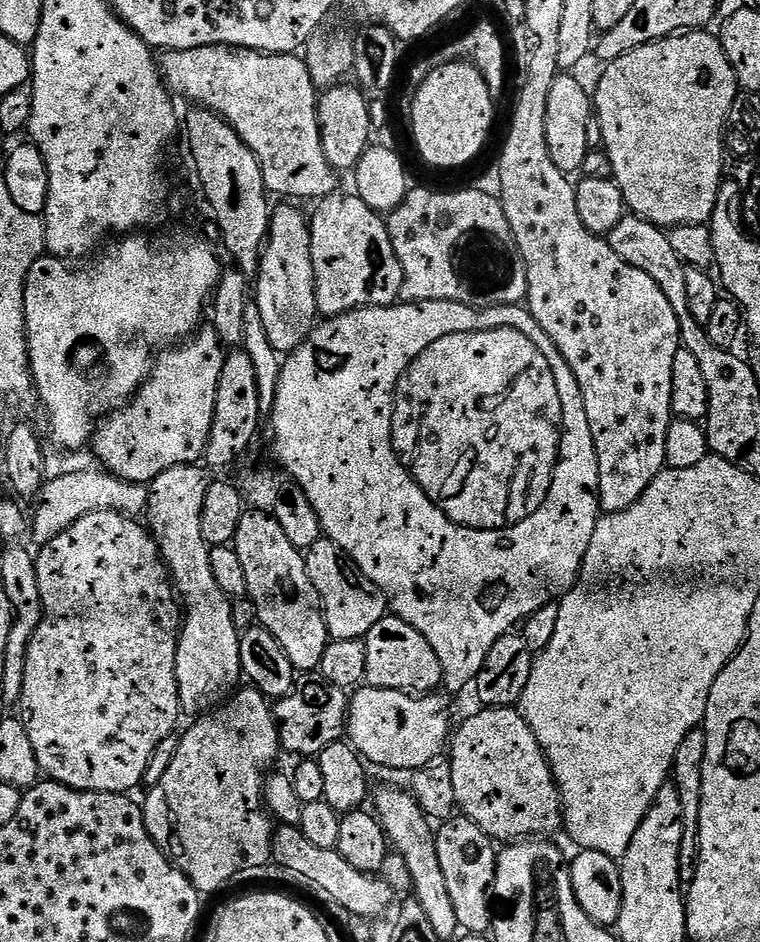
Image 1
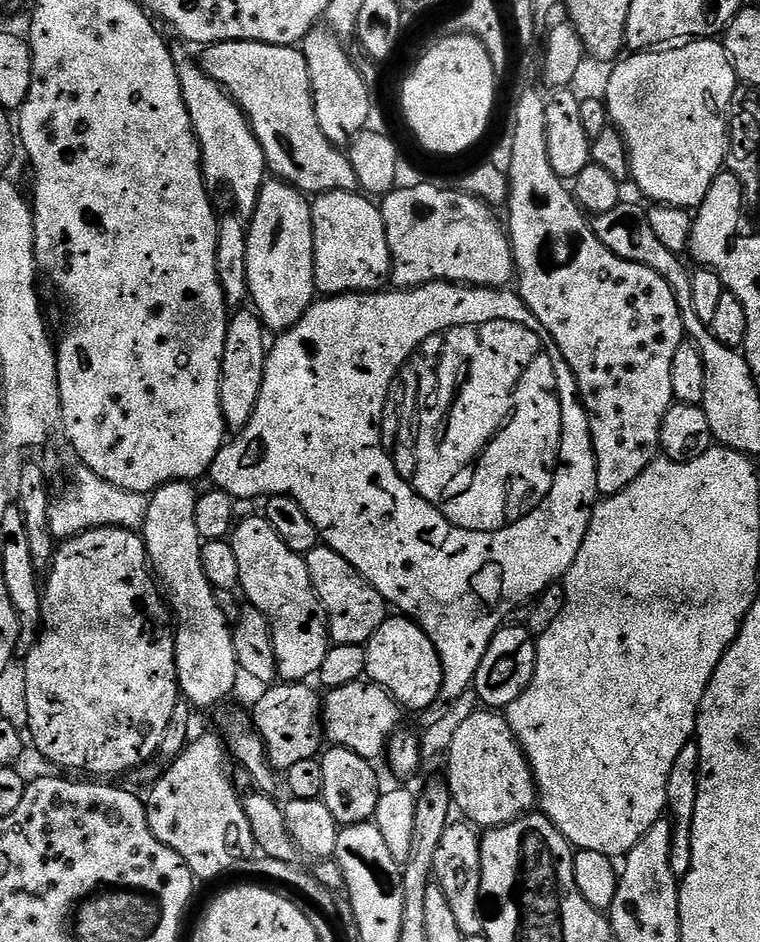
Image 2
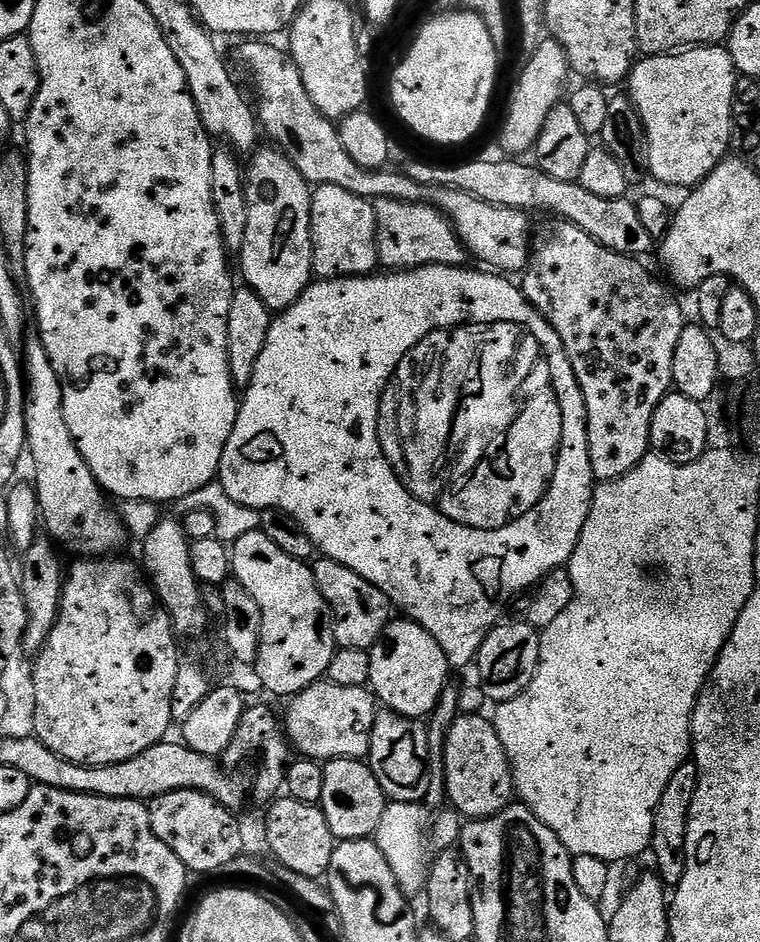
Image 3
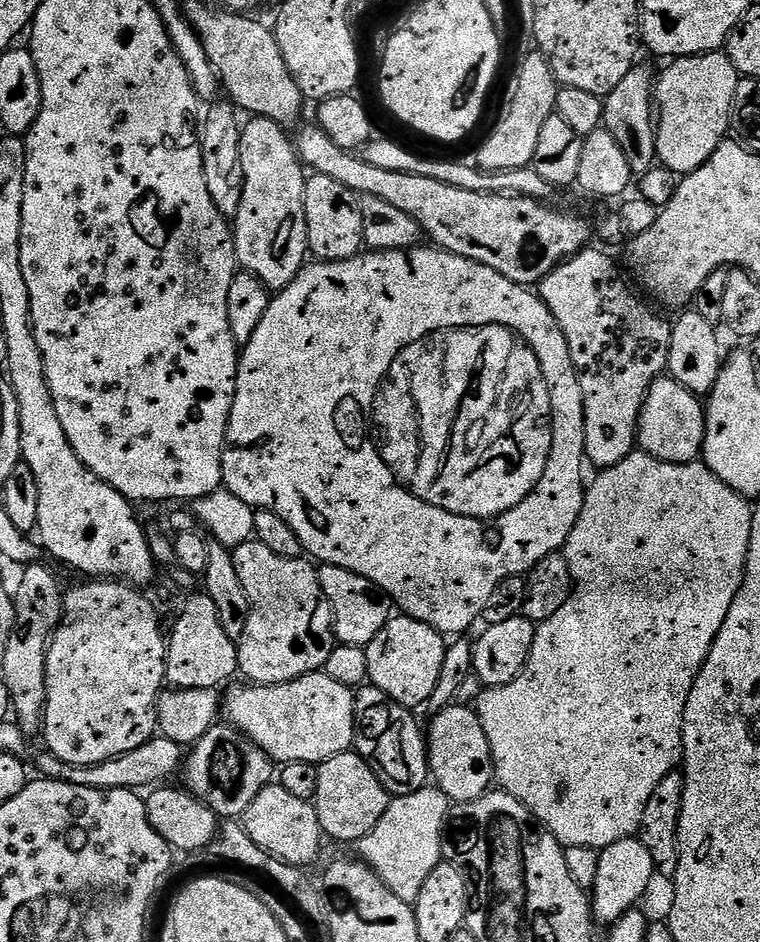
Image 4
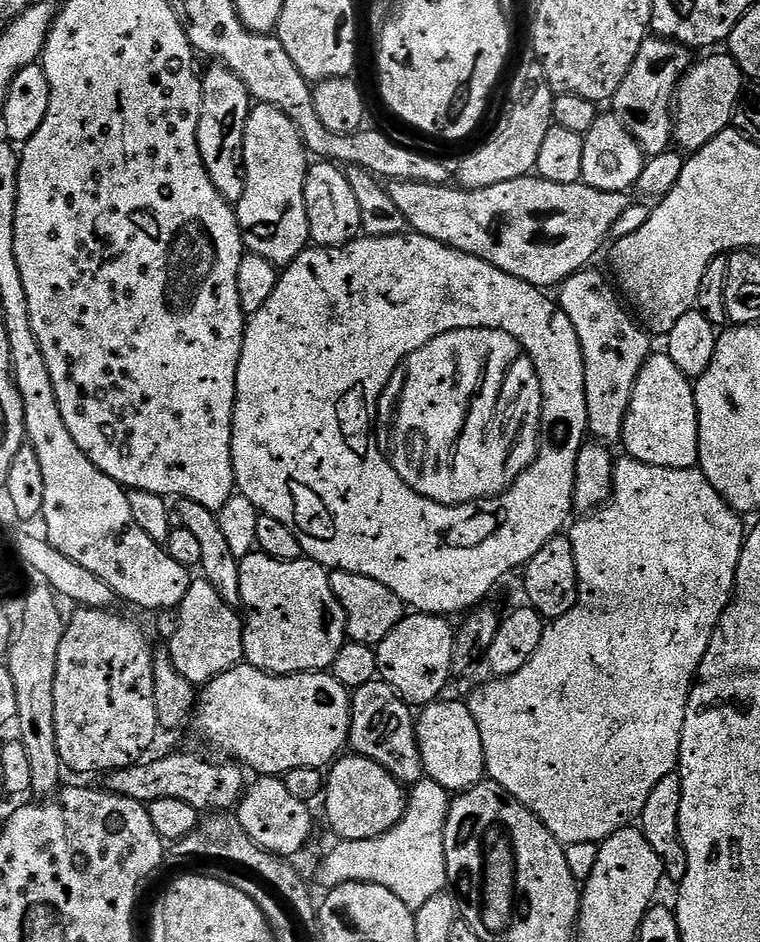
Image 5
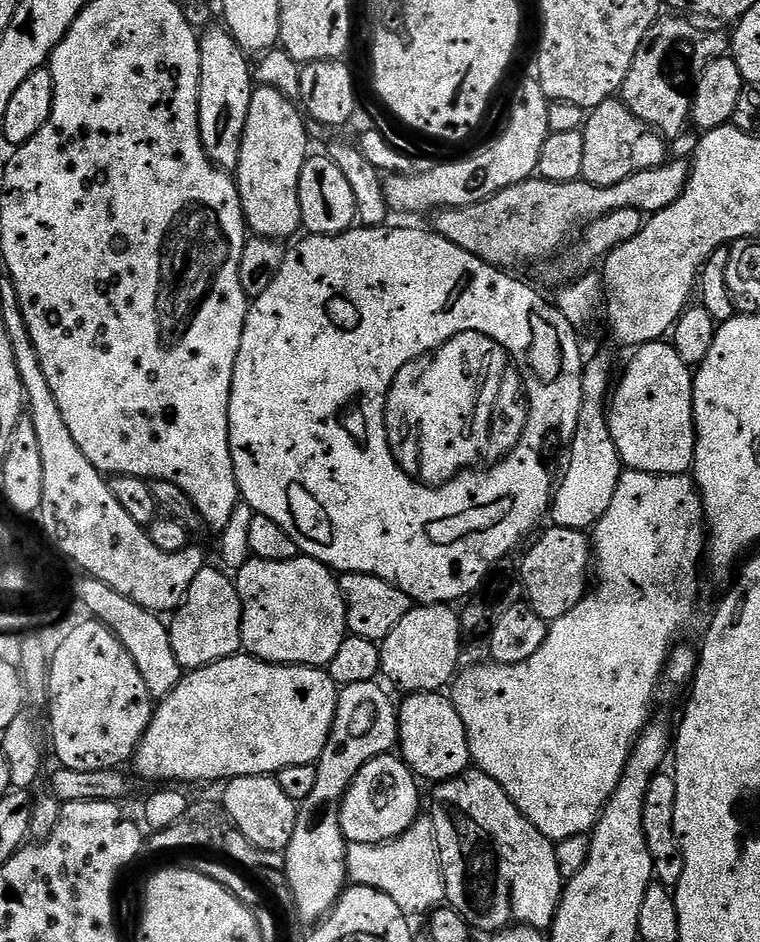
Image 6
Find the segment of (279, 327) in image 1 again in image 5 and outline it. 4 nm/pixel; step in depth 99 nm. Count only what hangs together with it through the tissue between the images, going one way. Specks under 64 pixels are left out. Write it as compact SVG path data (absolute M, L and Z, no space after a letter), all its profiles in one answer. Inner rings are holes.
M256 104L248 115L244 135L246 190L234 206L244 247L251 255L266 258L277 266L286 266L309 247L304 197L309 167L310 153L294 122L274 106Z

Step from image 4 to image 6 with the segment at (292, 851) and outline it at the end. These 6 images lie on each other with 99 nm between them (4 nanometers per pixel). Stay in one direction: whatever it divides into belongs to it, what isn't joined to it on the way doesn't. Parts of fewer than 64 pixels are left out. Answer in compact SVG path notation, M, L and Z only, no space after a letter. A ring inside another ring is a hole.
M275 775L270 776L236 776L223 785L224 797L222 803L226 814L232 820L232 825L254 846L258 846L267 852L284 853L290 846L290 838L294 838L294 828L298 826L298 804L291 800L282 790L279 779Z

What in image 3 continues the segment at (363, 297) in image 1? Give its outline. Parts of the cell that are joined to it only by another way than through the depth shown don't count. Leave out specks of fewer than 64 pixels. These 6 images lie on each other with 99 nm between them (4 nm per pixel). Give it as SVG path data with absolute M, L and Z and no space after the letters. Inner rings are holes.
M315 185L312 188L312 201L310 202L310 226L312 227L312 266L319 279L337 280L340 276L367 276L377 271L380 255L376 249L376 206L373 201L362 198L358 194L350 194L350 190L342 190L342 186Z

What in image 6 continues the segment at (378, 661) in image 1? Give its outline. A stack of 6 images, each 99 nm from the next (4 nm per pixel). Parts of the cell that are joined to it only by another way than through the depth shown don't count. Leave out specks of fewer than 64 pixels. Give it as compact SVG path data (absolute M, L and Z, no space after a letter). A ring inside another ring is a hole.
M447 604L412 607L406 618L402 618L402 622L398 622L398 626L394 626L394 630L390 630L388 637L380 644L380 671L383 679L397 684L404 694L447 689L461 667L460 639L460 614L455 607Z

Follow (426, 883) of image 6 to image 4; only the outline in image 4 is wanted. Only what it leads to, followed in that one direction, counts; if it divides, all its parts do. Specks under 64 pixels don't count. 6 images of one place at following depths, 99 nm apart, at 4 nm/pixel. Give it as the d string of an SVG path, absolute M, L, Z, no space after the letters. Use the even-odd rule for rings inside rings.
M426 786L414 794L392 796L386 814L378 818L378 826L370 830L361 840L355 841L355 855L373 868L378 878L402 902L415 905L426 878L442 863L444 835L450 815L450 801L442 790Z

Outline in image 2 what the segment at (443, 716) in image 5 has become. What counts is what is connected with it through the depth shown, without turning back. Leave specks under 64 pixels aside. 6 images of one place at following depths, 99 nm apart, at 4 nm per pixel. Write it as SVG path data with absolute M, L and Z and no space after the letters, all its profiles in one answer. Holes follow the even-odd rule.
M479 710L480 712L472 712L460 725L456 728L456 733L452 736L452 741L448 744L448 772L446 771L446 779L448 789L452 795L452 803L457 809L464 811L463 819L471 822L473 825L479 826L481 829L497 828L503 824L508 824L511 820L517 820L519 816L527 816L537 807L538 797L536 795L536 780L532 777L532 767L528 765L528 759L524 756L522 746L516 740L514 730L510 730L507 715L501 714L496 710Z

